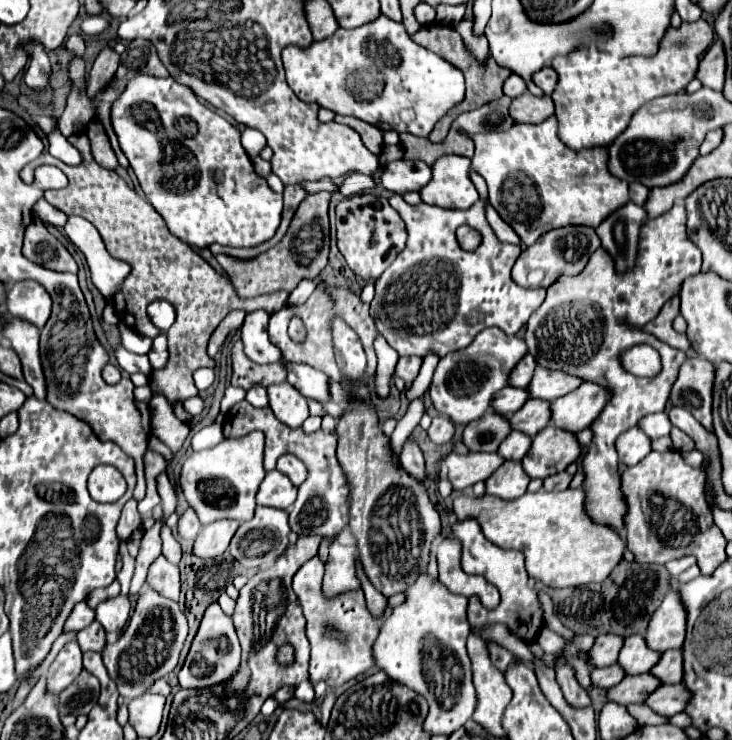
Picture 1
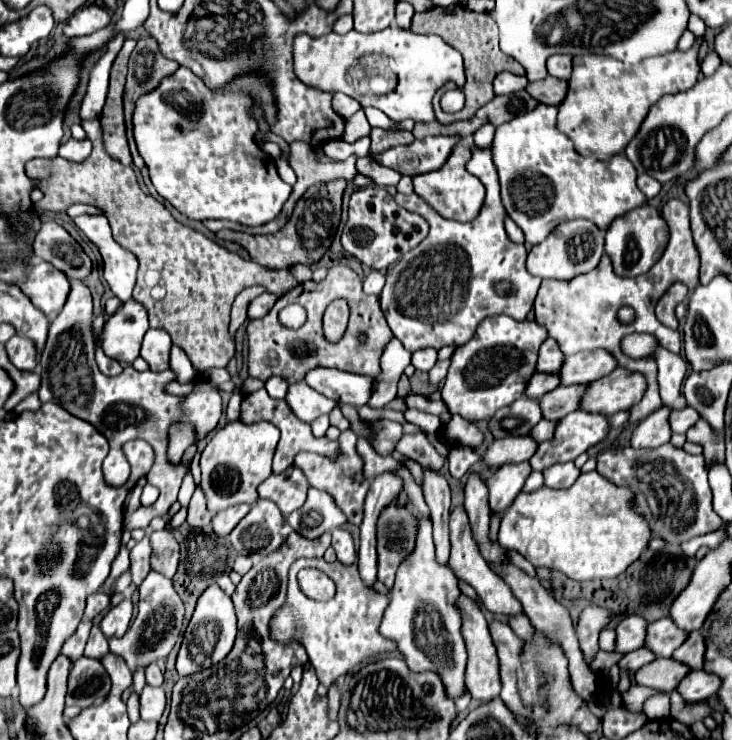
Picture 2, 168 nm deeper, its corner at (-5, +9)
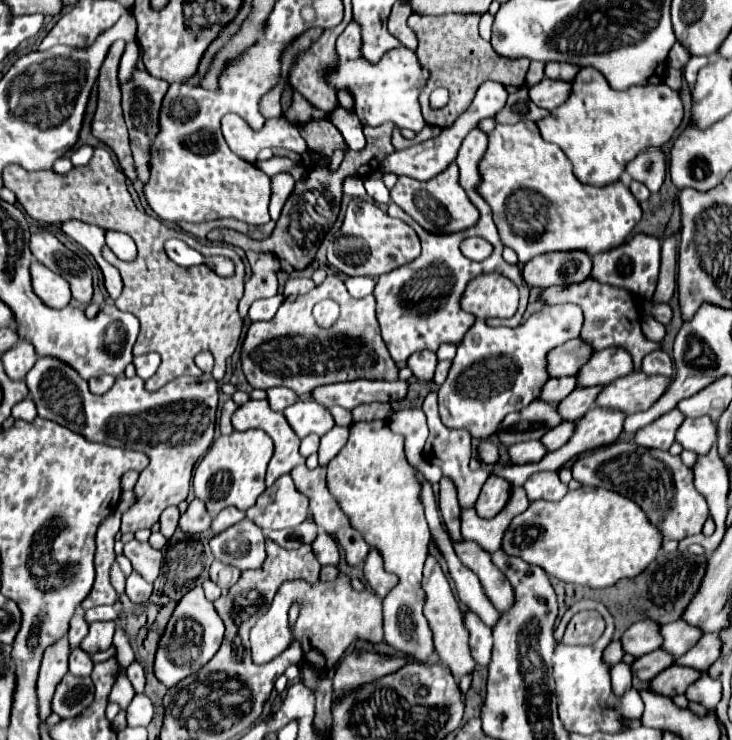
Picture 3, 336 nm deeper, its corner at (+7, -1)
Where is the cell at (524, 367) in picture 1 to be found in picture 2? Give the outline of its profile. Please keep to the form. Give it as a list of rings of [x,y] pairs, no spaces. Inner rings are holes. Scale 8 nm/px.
[[[546,339],[544,345],[540,345],[540,351],[538,351],[536,371],[538,373],[556,373],[562,365],[562,359],[564,359],[564,355],[560,353],[556,341]]]

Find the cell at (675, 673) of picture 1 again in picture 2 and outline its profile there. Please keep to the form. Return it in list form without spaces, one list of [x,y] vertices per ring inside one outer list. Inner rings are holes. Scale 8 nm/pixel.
[[[700,631],[688,633],[686,641],[674,651],[672,659],[688,665],[690,669],[702,669],[702,661],[704,661],[704,639],[702,639]]]

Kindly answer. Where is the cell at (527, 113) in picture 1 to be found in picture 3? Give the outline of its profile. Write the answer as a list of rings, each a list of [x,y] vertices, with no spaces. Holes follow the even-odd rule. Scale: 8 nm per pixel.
[[[542,79],[534,87],[530,87],[530,99],[548,111],[560,107],[568,99],[568,91],[572,89],[572,83],[568,81],[554,81],[554,79]]]

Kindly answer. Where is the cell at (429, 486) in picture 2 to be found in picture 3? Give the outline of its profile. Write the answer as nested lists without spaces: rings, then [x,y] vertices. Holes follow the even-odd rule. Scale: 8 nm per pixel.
[[[434,557],[426,559],[424,577],[422,577],[422,591],[424,591],[424,609],[422,611],[424,611],[424,617],[428,619],[428,625],[432,631],[436,655],[440,657],[440,661],[444,665],[450,667],[450,671],[456,679],[462,679],[462,675],[466,675],[466,673],[474,673],[476,661],[472,659],[470,649],[468,649],[468,631],[462,623],[460,605],[458,605],[456,597],[452,595],[452,589],[450,589],[448,581],[446,581],[446,577],[444,577],[444,573]]]

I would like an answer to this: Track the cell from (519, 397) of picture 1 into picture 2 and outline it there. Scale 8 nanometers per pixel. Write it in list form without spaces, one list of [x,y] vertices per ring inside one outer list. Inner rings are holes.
[[[534,373],[532,379],[528,381],[528,389],[524,391],[526,397],[540,399],[544,393],[556,389],[560,385],[560,379],[556,373]]]

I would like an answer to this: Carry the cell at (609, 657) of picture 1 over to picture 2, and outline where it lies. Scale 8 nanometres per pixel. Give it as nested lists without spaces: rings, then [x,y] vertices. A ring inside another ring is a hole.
[[[630,615],[622,619],[616,627],[616,653],[630,653],[634,649],[640,649],[644,645],[646,637],[646,625],[648,621],[642,619],[640,615]]]

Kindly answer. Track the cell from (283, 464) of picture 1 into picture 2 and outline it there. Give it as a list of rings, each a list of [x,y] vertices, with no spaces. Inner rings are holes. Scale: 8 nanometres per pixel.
[[[350,429],[340,433],[340,457],[336,461],[316,455],[316,453],[298,453],[294,459],[294,465],[298,469],[302,469],[302,473],[308,477],[308,483],[312,487],[328,491],[336,499],[336,505],[344,511],[344,515],[348,517],[350,523],[360,525],[362,505],[364,505],[366,491],[370,487],[370,481],[364,479],[364,475],[362,475],[362,459],[356,453],[356,435]]]

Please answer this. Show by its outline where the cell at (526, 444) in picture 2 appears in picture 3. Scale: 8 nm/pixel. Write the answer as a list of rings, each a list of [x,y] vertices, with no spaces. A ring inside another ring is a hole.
[[[524,441],[524,443],[516,443],[510,447],[510,459],[516,465],[524,465],[524,463],[536,463],[540,461],[544,455],[548,453],[548,449],[540,443],[540,441]]]

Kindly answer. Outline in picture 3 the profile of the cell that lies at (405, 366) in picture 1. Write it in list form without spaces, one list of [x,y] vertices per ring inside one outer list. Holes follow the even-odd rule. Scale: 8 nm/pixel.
[[[418,351],[416,355],[410,355],[408,359],[408,367],[412,369],[414,377],[422,381],[432,381],[436,363],[438,363],[438,357],[434,351]]]

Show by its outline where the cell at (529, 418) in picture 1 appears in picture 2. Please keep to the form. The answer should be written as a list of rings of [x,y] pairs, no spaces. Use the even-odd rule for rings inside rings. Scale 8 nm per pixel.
[[[570,385],[570,387],[556,387],[552,393],[546,393],[540,399],[540,409],[544,413],[544,419],[548,421],[558,421],[566,417],[568,413],[578,409],[580,401],[580,387]]]

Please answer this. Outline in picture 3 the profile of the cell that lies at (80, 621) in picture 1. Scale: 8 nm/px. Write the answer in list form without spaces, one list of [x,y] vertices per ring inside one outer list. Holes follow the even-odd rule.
[[[94,607],[94,609],[86,611],[84,617],[86,617],[88,623],[94,623],[94,621],[116,621],[118,619],[114,607]]]

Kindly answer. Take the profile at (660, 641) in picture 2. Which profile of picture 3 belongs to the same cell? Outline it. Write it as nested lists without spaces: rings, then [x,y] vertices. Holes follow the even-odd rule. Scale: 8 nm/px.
[[[684,621],[666,623],[666,625],[662,625],[662,637],[664,637],[662,649],[672,653],[674,657],[680,657],[698,643],[700,635],[704,635],[704,631],[700,631],[698,627],[692,627]]]

